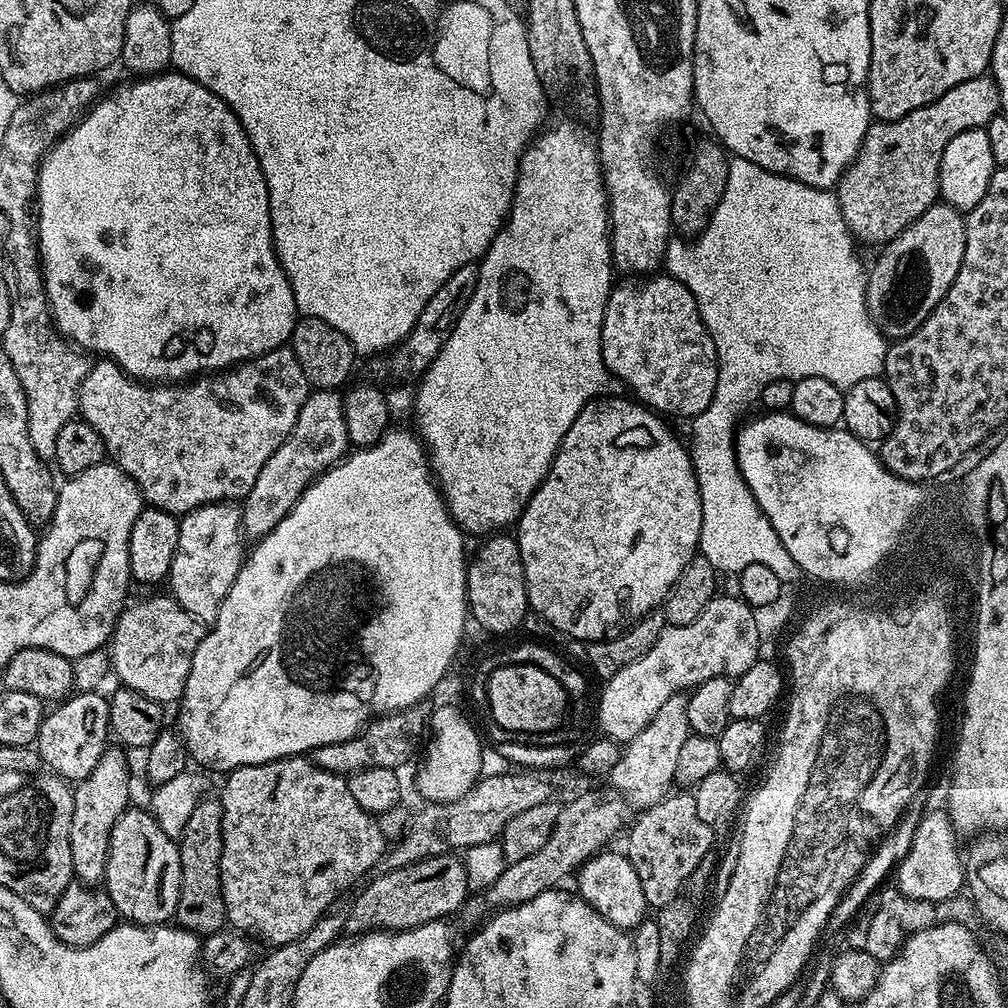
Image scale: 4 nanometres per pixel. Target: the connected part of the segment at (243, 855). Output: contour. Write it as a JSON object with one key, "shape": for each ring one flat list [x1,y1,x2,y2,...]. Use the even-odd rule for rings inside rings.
{"shape":[[289,756,271,760,269,764,241,768,239,776,240,796,248,803,240,824,248,832,256,828,256,840,225,839,220,859,224,914,233,929,249,937,257,936,268,946,294,942,294,938,306,934,314,922,322,919,351,884,359,885,379,860,381,863,386,841,380,822,354,802,345,777,322,770,304,756]]}

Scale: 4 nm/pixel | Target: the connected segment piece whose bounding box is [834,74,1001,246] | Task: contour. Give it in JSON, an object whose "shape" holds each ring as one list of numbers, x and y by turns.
{"shape":[[985,74,954,86,954,90,946,90,946,94,939,96,933,104,915,108,902,118,869,124,860,152,844,171,840,183,834,189,836,201,842,210,842,218,846,218,853,237,860,242,865,240,868,244,883,246,898,234,902,234,902,230,909,228,931,204,937,203,940,195,942,154,950,138,971,128,987,126,990,118,994,118,1000,111,1000,95,996,81,991,75]]}

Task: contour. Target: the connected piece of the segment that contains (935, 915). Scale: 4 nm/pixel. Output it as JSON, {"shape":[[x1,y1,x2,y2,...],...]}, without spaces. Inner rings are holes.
{"shape":[[895,886,876,892,864,904,864,913,856,920,852,933,848,936,851,947,870,954,875,960,887,962,896,957,897,952,904,947,906,934,921,932,933,928,946,920,959,921,964,912,959,899,953,898,942,904,931,904,928,900,912,900,902,894]]}

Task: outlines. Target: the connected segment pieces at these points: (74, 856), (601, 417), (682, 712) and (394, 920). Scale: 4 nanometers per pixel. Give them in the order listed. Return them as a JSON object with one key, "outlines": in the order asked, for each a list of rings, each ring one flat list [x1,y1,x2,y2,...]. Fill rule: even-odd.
{"outlines":[[[123,747,105,748,102,758,98,758,98,766,90,770,85,780,79,781,78,787,72,793,74,818,70,822,70,862,72,875,79,883,89,886,104,884,111,831,115,822,119,820,119,816,130,804,128,802,128,760,124,755,126,752]],[[628,398,593,399,581,410,578,418,574,418,574,426,570,426,566,438,560,443,560,449,552,460,551,470,545,474,543,482,524,507,524,512,515,525,514,535,522,554,529,609,533,613,537,612,542,619,549,620,558,631,565,632,576,640,603,640,639,620,647,612,659,609,674,582,678,582,678,574,682,574,692,557,697,555,702,534,702,498,698,490,696,471,685,441,683,444,663,422,665,423,653,409]],[[677,694,671,696,662,705,662,710,654,714,654,718,620,753,620,761,610,773,610,781,617,793,623,795,625,801,633,805,640,804,641,809,652,807,669,793,671,784,676,780,678,753,690,735,688,726,688,696]],[[456,854,431,856,429,860,420,860,405,868,384,870,381,876,375,876,359,889,360,897,353,902,352,909,347,909,345,933,363,934,377,930,405,932,431,920,444,920,463,906,464,899,470,893,463,859]]]}

